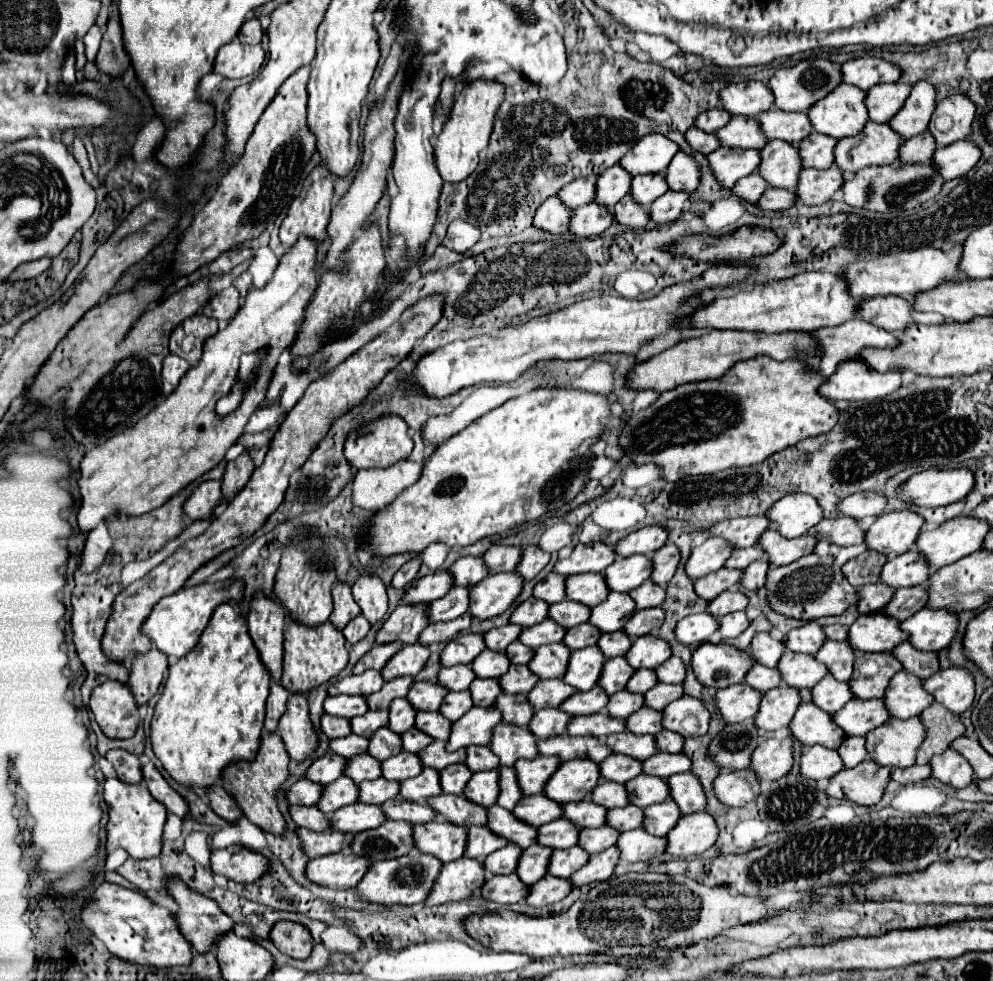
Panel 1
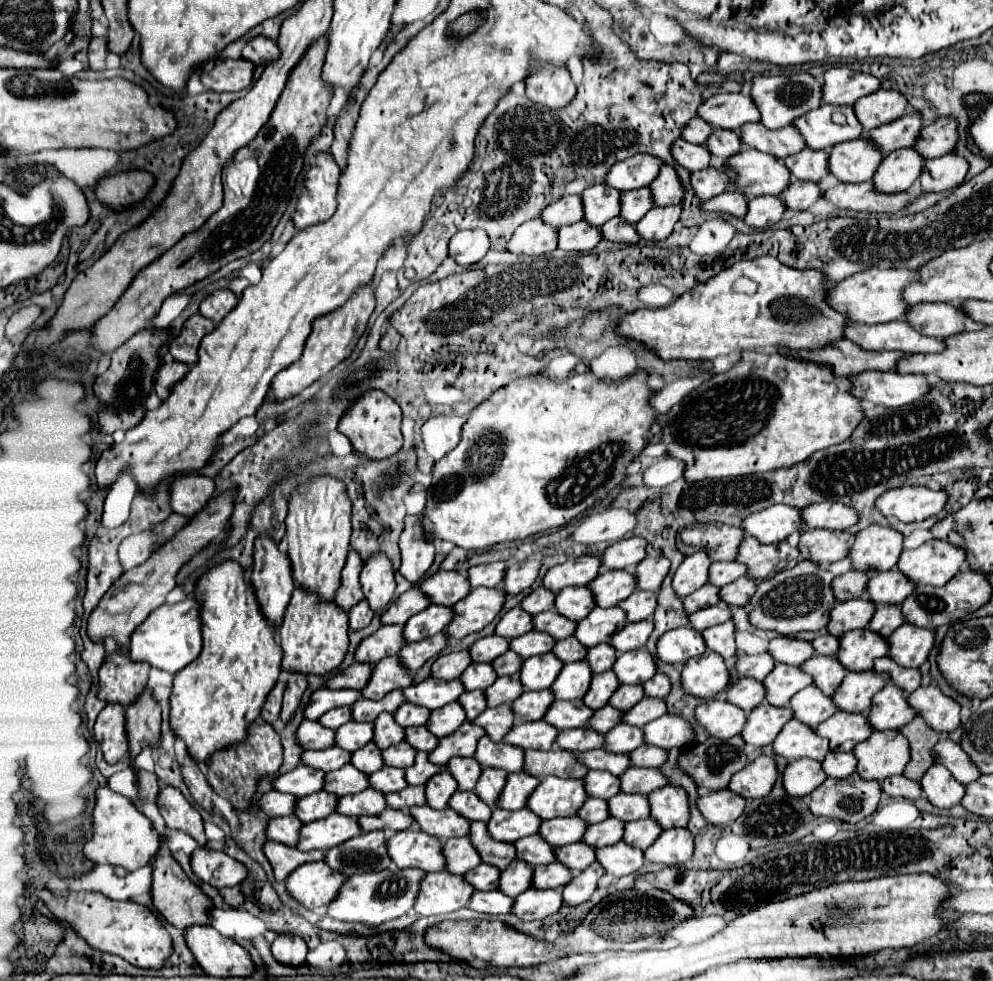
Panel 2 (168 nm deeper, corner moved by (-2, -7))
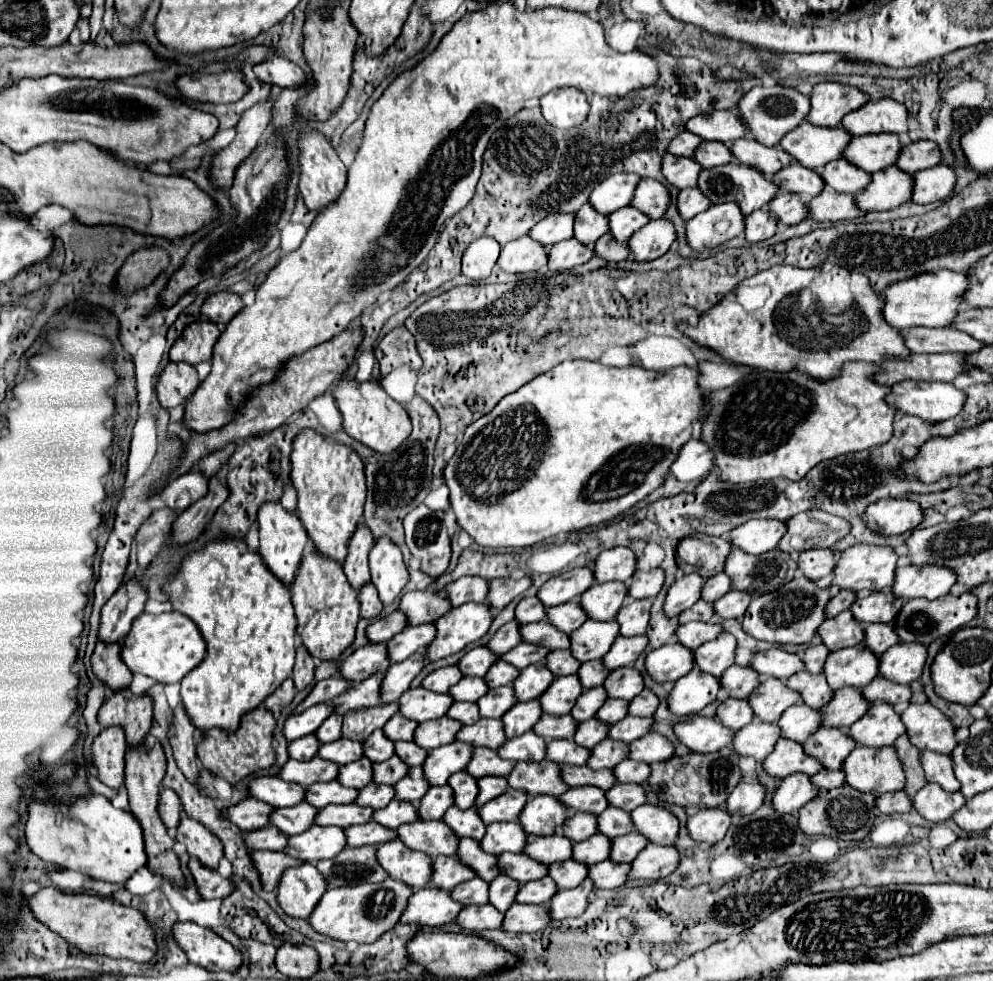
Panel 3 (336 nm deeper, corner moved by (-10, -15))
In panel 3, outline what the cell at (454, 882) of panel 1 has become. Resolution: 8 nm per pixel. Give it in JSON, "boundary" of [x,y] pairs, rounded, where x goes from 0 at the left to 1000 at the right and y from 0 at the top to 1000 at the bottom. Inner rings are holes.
{"boundary":[[[426,904],[412,914],[412,920],[402,941],[420,941],[424,945],[444,945],[454,941],[464,929],[462,920],[454,918],[452,908],[438,908],[438,904]]]}

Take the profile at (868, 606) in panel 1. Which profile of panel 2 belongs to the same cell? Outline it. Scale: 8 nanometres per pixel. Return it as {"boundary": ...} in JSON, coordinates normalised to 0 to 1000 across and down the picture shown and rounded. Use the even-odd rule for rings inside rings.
{"boundary":[[[855,611],[843,615],[843,619],[837,621],[837,631],[835,631],[835,645],[841,649],[847,649],[849,645],[857,641],[869,641],[881,627],[881,615],[877,611]]]}

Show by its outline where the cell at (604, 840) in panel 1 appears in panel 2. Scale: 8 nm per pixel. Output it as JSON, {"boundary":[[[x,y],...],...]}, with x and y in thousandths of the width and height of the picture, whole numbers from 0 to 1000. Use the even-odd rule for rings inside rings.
{"boundary":[[[583,857],[583,859],[575,859],[575,861],[563,863],[561,865],[561,876],[567,882],[575,884],[577,890],[585,890],[589,884],[593,884],[595,880],[601,878],[599,876],[599,867],[601,867],[601,863]]]}

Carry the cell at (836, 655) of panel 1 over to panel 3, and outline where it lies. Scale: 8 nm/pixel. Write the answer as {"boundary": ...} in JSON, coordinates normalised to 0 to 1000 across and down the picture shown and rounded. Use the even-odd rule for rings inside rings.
{"boundary":[[[805,684],[799,690],[793,692],[791,696],[795,702],[803,704],[807,708],[807,715],[817,721],[817,723],[825,723],[829,719],[835,717],[839,704],[833,698],[833,692],[829,692],[829,688],[813,688],[813,684]]]}

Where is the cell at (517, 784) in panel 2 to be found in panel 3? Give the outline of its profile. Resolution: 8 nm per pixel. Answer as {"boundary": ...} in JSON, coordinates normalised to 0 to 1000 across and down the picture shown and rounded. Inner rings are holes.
{"boundary":[[[509,806],[501,814],[494,814],[486,823],[480,823],[480,829],[488,841],[498,837],[519,837],[519,831],[523,831],[529,817],[531,810],[523,810],[523,806]]]}

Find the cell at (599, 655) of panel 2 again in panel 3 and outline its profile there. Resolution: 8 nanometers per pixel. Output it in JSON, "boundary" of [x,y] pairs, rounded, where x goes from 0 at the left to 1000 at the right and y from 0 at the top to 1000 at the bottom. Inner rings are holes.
{"boundary":[[[605,674],[585,676],[585,680],[581,684],[581,690],[589,702],[597,702],[597,700],[605,698],[607,692],[611,692],[611,688],[613,688],[613,684],[607,680]]]}

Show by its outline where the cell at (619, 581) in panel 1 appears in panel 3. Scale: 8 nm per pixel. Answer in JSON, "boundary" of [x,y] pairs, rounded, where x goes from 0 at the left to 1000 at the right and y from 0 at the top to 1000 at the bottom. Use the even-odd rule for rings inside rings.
{"boundary":[[[623,592],[599,594],[583,609],[583,617],[593,631],[615,633],[619,631],[623,619],[627,617],[629,607],[631,607],[631,598]]]}

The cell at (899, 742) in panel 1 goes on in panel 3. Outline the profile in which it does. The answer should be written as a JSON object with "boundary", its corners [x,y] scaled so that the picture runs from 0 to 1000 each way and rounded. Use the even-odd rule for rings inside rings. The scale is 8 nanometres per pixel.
{"boundary":[[[861,761],[849,776],[849,786],[853,800],[881,812],[909,802],[909,784],[897,761],[885,766],[879,761]]]}

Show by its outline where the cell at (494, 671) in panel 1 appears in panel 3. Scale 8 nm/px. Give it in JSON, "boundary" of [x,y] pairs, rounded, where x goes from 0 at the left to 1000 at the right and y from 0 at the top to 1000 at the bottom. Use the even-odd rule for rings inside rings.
{"boundary":[[[466,690],[460,698],[452,702],[456,715],[480,715],[490,706],[490,698],[484,690]]]}

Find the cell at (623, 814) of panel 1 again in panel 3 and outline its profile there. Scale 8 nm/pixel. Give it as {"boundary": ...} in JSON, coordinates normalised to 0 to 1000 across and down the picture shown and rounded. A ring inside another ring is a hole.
{"boundary":[[[597,851],[589,857],[577,859],[577,876],[587,880],[587,882],[599,882],[603,878],[613,876],[613,863],[615,863],[615,855],[611,855],[609,851]]]}

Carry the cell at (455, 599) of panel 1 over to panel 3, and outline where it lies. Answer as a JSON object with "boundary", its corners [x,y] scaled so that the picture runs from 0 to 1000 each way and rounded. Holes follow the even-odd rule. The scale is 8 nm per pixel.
{"boundary":[[[430,635],[426,639],[408,639],[404,645],[390,653],[390,670],[394,676],[402,676],[418,664],[426,664],[430,655],[434,655],[434,651],[438,651],[436,635]]]}

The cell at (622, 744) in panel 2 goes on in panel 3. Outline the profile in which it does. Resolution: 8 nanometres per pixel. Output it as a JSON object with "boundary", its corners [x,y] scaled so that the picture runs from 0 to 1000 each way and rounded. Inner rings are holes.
{"boundary":[[[615,753],[603,755],[591,774],[591,782],[595,784],[617,784],[621,778],[625,778],[631,772],[631,759],[621,757]]]}

